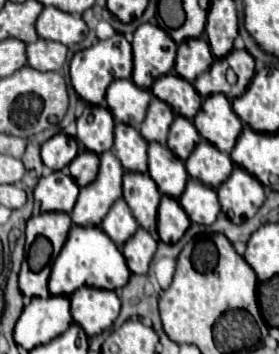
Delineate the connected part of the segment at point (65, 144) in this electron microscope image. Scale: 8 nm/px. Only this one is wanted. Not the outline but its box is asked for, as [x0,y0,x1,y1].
[42,132,78,170]

